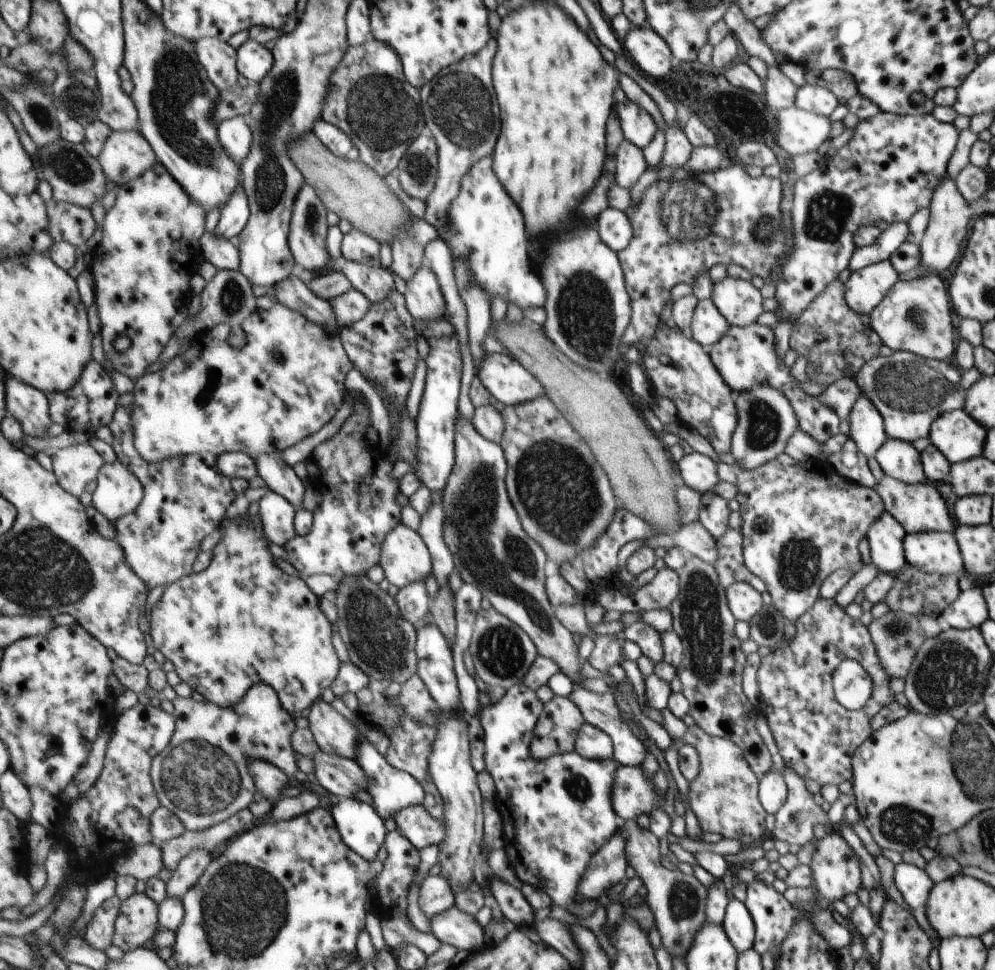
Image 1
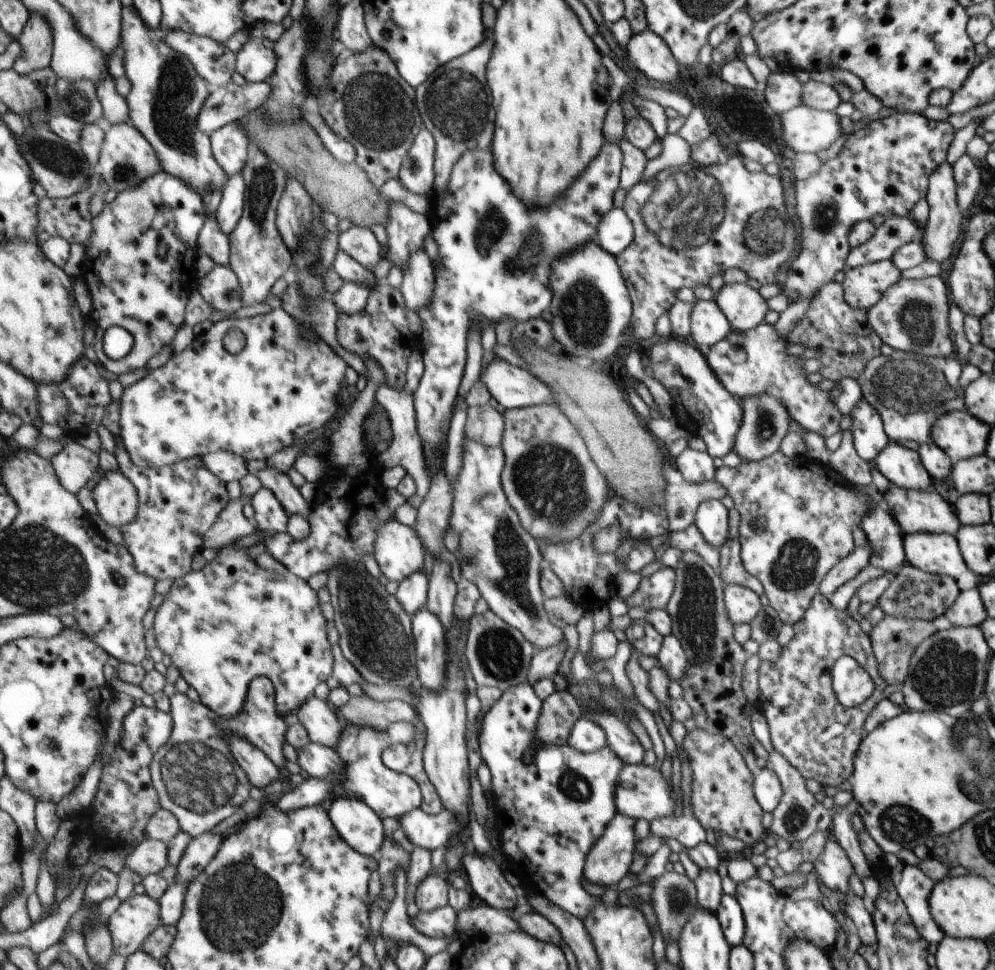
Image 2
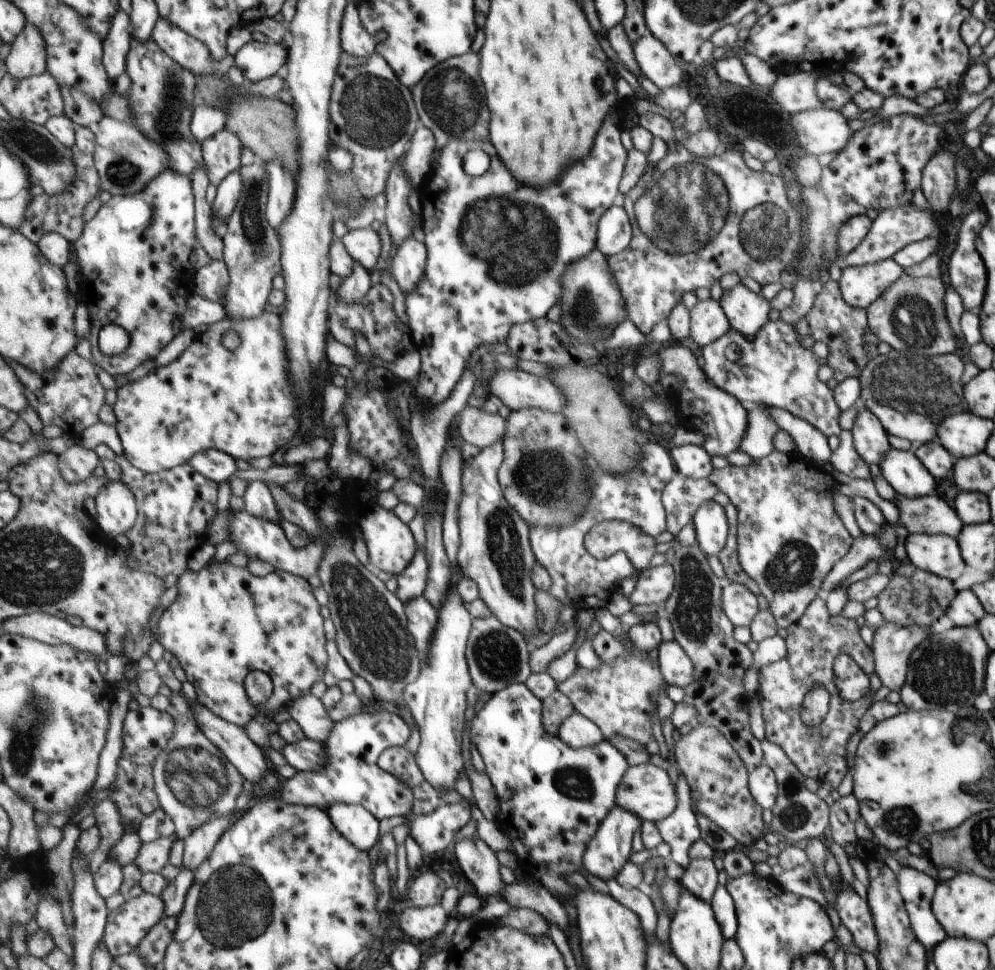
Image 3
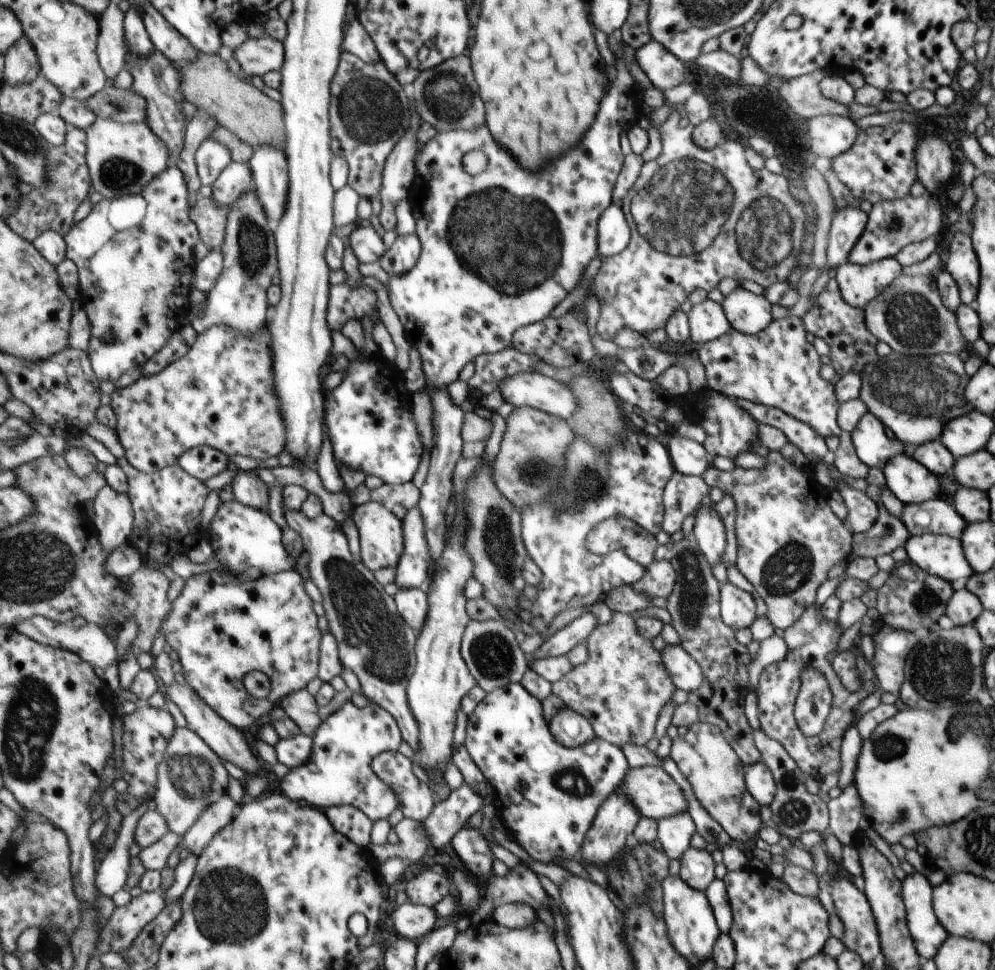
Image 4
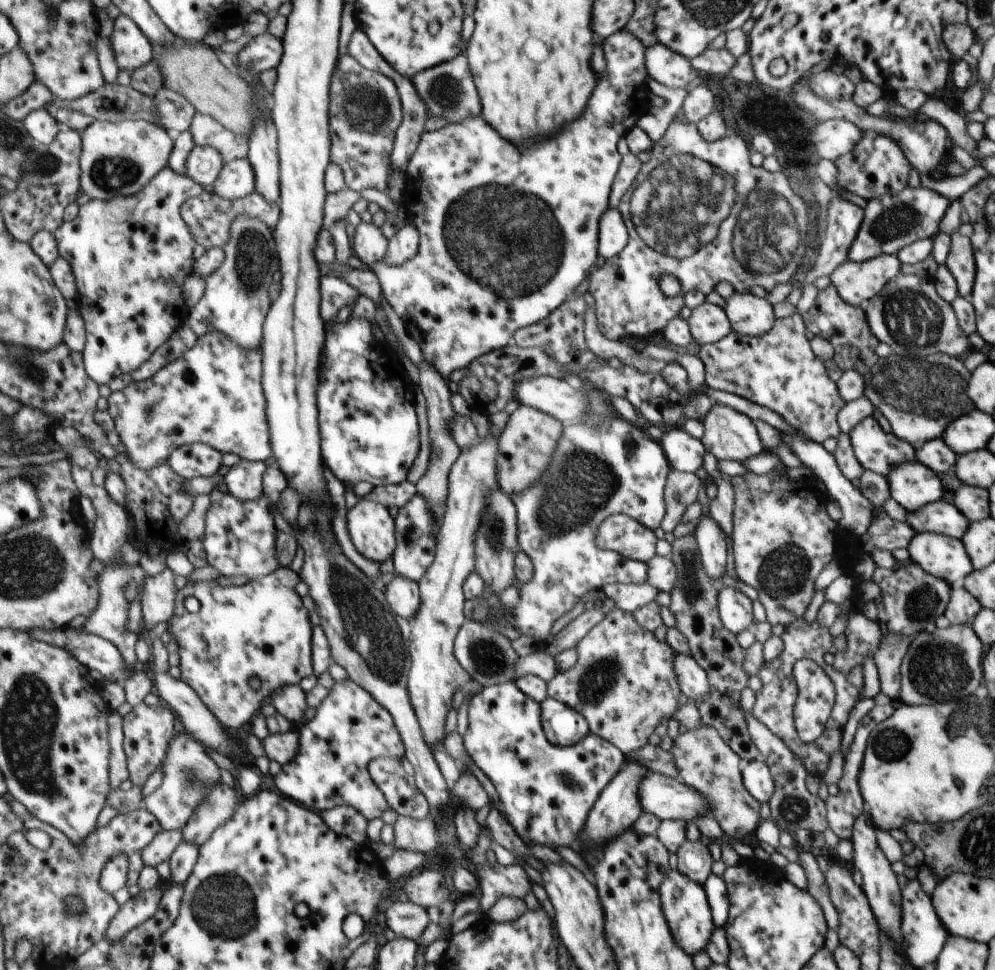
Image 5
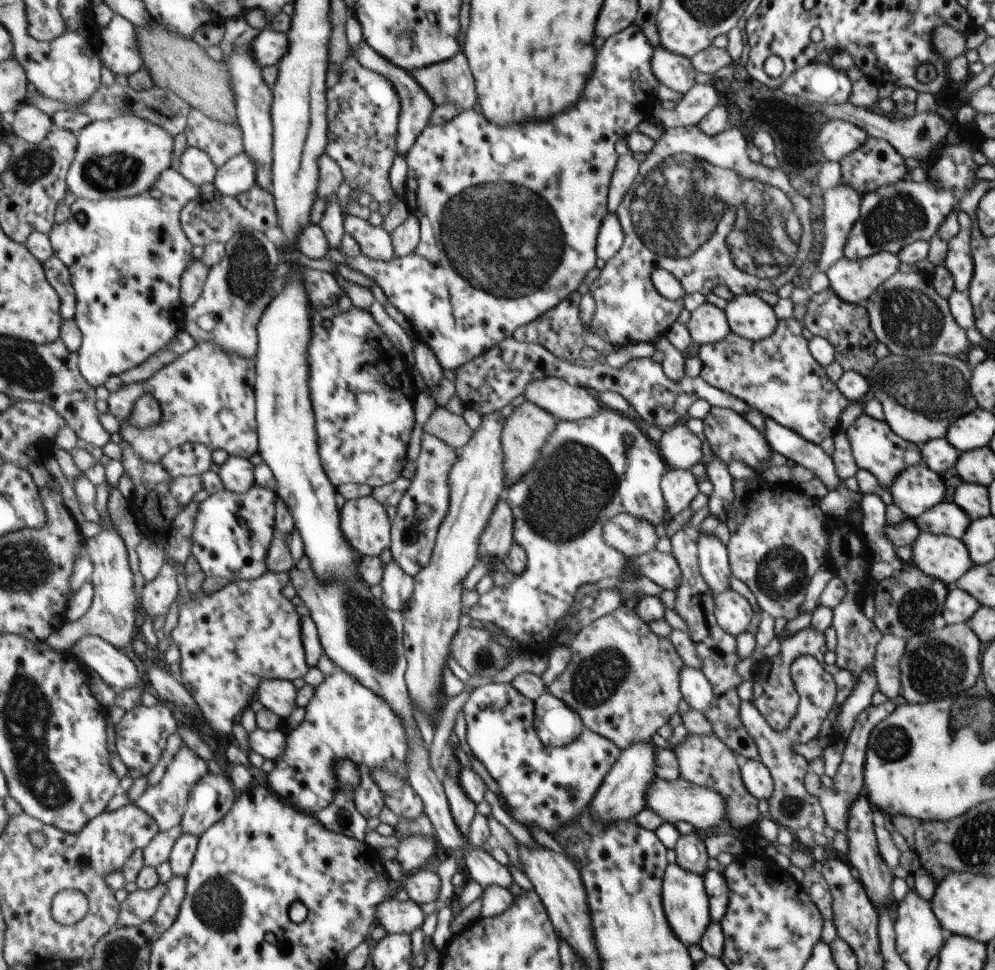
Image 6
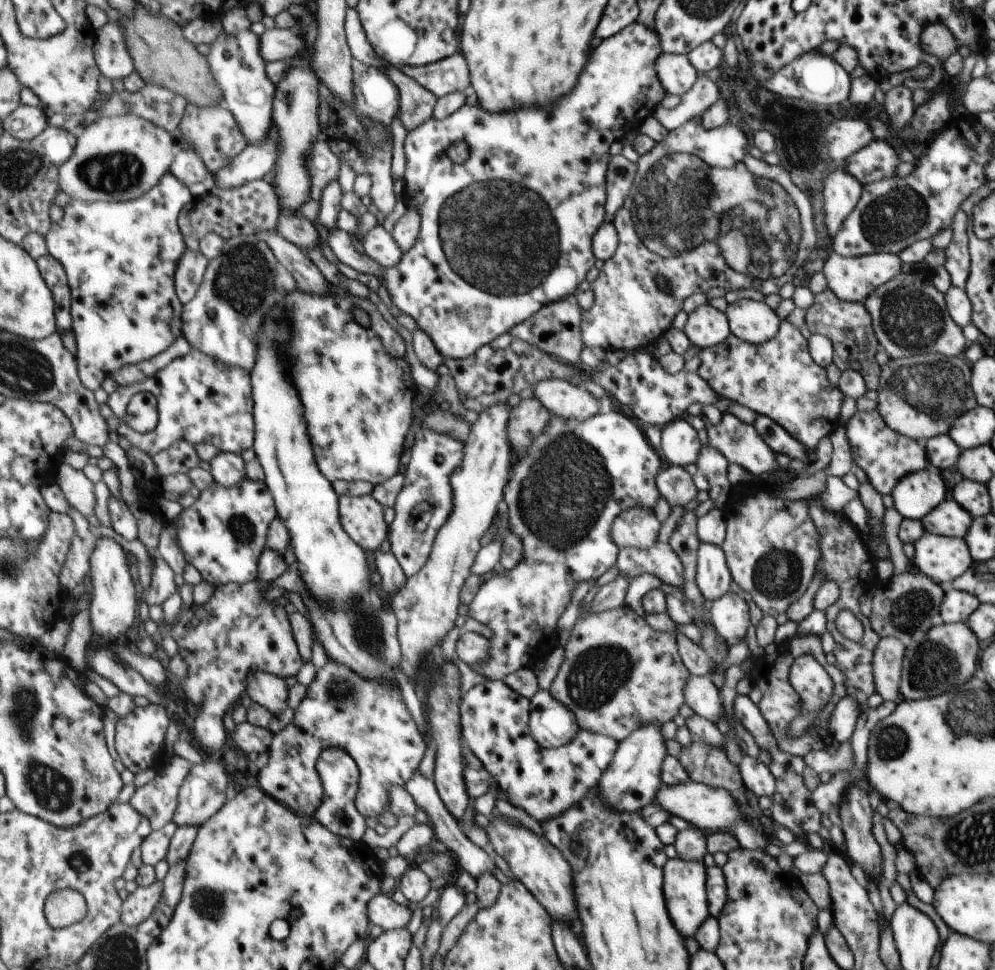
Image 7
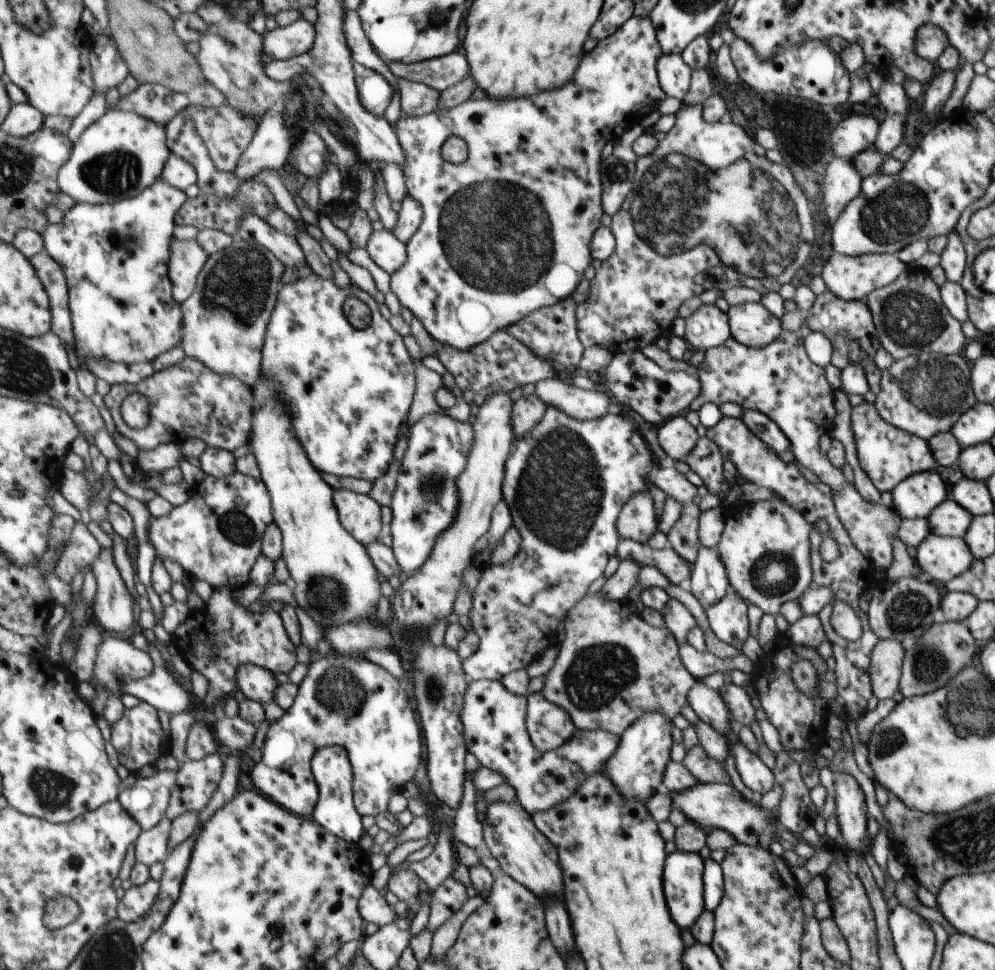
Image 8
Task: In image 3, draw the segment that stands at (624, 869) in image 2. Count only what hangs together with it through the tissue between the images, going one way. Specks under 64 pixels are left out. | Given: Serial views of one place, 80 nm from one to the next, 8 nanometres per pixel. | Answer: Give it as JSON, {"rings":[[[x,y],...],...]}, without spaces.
{"rings":[[[614,806],[608,816],[600,823],[591,838],[585,854],[582,857],[582,865],[589,874],[601,878],[602,881],[614,880],[615,874],[623,868],[623,864],[629,860],[631,852],[631,836],[635,830],[640,828],[642,820],[630,811],[623,810],[622,807]]]}

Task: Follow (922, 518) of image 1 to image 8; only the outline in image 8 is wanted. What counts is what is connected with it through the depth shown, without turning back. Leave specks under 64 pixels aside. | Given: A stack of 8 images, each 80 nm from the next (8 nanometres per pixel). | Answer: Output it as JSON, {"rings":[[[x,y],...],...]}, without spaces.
{"rings":[[[954,499],[942,502],[926,518],[929,533],[943,537],[961,537],[970,526],[973,516]]]}

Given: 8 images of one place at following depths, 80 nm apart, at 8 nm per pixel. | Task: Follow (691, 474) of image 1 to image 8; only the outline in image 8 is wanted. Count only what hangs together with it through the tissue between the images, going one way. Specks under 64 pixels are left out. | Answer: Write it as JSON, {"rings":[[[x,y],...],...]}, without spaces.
{"rings":[[[677,415],[668,418],[657,428],[657,442],[665,452],[668,461],[681,461],[697,444],[697,433],[687,418]]]}

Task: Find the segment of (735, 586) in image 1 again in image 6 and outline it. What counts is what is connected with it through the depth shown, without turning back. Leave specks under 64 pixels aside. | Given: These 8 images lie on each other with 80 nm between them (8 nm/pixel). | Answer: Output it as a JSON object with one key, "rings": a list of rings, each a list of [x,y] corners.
{"rings":[[[730,588],[715,595],[714,617],[718,625],[733,638],[747,630],[751,622],[751,608],[743,596]]]}

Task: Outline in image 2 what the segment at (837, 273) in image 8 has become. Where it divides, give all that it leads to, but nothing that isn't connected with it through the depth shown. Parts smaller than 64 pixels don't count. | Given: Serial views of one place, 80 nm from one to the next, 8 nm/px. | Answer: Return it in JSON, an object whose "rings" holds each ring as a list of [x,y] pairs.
{"rings":[[[889,259],[844,269],[843,294],[847,294],[851,307],[867,311],[900,276],[900,270]]]}

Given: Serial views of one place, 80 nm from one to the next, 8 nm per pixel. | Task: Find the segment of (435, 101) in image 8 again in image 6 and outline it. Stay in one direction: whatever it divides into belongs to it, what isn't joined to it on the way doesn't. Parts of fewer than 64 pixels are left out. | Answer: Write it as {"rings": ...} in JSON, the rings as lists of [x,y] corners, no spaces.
{"rings":[[[365,39],[358,47],[350,45],[350,52],[359,59],[364,67],[374,70],[377,74],[385,75],[396,86],[402,99],[402,116],[398,126],[398,154],[405,158],[417,137],[430,125],[436,104],[409,71],[392,63],[390,59],[383,58]]]}

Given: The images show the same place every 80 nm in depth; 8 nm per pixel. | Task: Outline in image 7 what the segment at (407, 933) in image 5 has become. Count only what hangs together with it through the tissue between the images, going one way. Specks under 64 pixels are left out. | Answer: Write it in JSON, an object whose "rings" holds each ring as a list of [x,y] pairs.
{"rings":[[[381,893],[375,897],[369,910],[372,925],[380,926],[384,931],[407,928],[413,920],[413,910],[397,904],[390,894]]]}

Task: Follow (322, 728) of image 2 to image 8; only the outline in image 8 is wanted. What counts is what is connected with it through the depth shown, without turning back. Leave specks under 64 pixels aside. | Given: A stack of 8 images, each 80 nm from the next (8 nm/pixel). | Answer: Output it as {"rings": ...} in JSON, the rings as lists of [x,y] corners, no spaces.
{"rings":[[[243,665],[238,670],[237,679],[238,686],[246,698],[263,704],[274,702],[280,683],[270,670],[257,665]]]}

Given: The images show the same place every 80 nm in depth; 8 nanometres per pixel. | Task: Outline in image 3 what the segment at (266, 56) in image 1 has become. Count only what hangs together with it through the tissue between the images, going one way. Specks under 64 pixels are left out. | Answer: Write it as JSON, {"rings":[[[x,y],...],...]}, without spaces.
{"rings":[[[252,40],[235,56],[236,66],[248,82],[259,82],[281,73],[288,62],[288,50],[279,43],[264,44]]]}

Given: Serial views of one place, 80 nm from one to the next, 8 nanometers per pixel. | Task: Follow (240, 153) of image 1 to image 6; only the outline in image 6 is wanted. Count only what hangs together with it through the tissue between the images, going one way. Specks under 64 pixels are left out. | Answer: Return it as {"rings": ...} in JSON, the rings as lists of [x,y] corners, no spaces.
{"rings":[[[189,147],[182,154],[180,166],[177,169],[197,186],[203,186],[209,182],[213,184],[219,169],[211,157],[212,155],[207,154],[199,147]]]}

